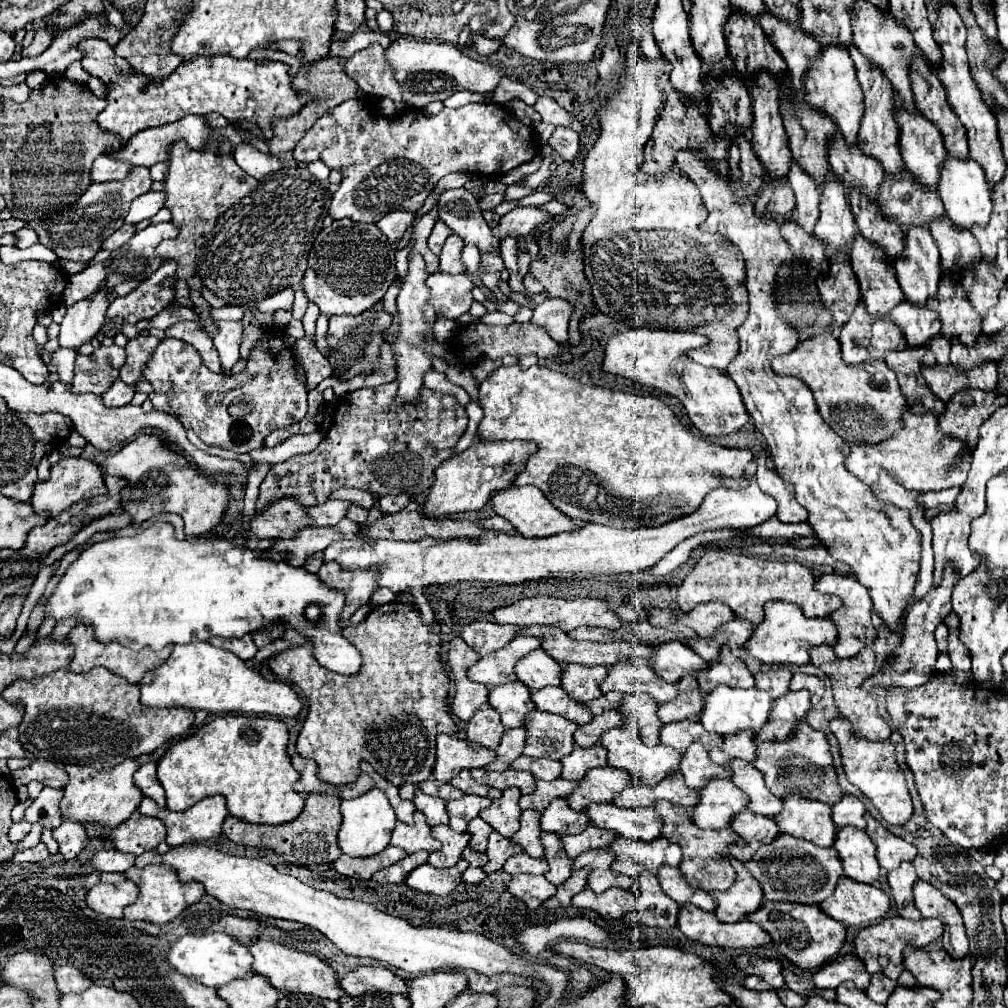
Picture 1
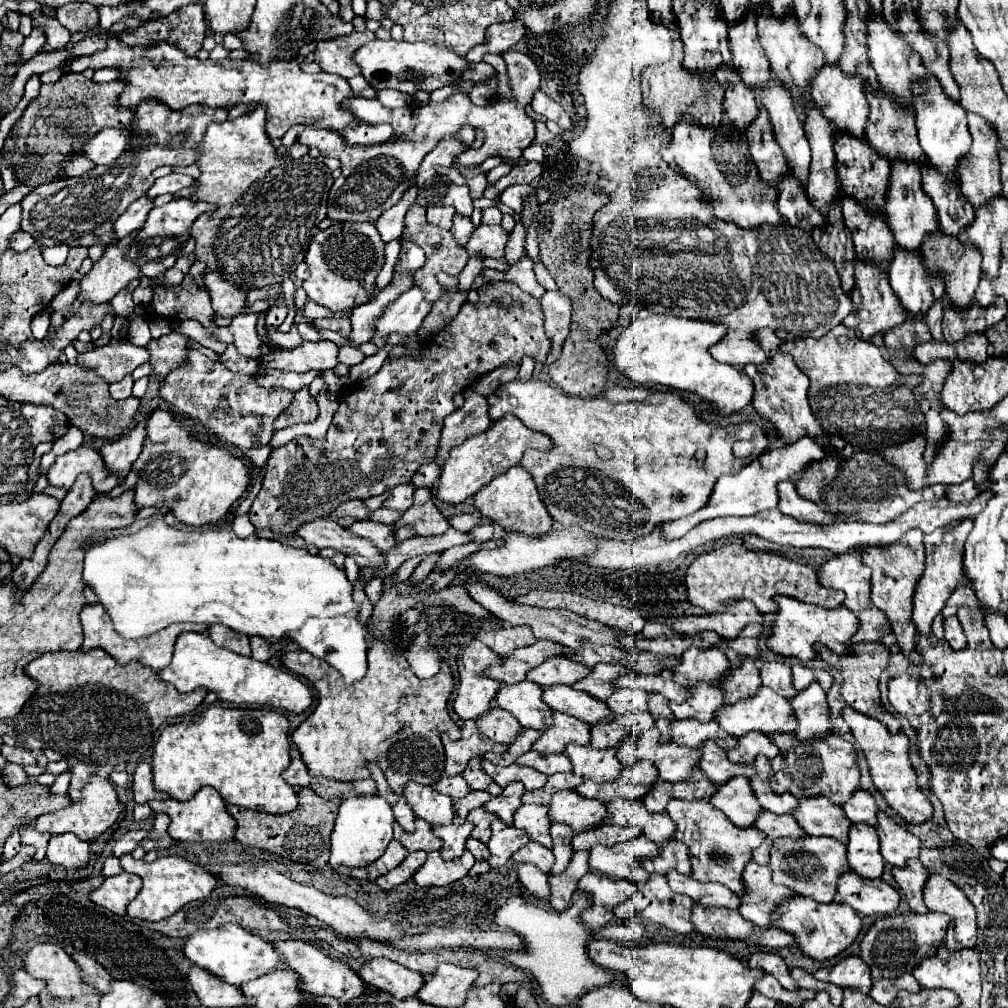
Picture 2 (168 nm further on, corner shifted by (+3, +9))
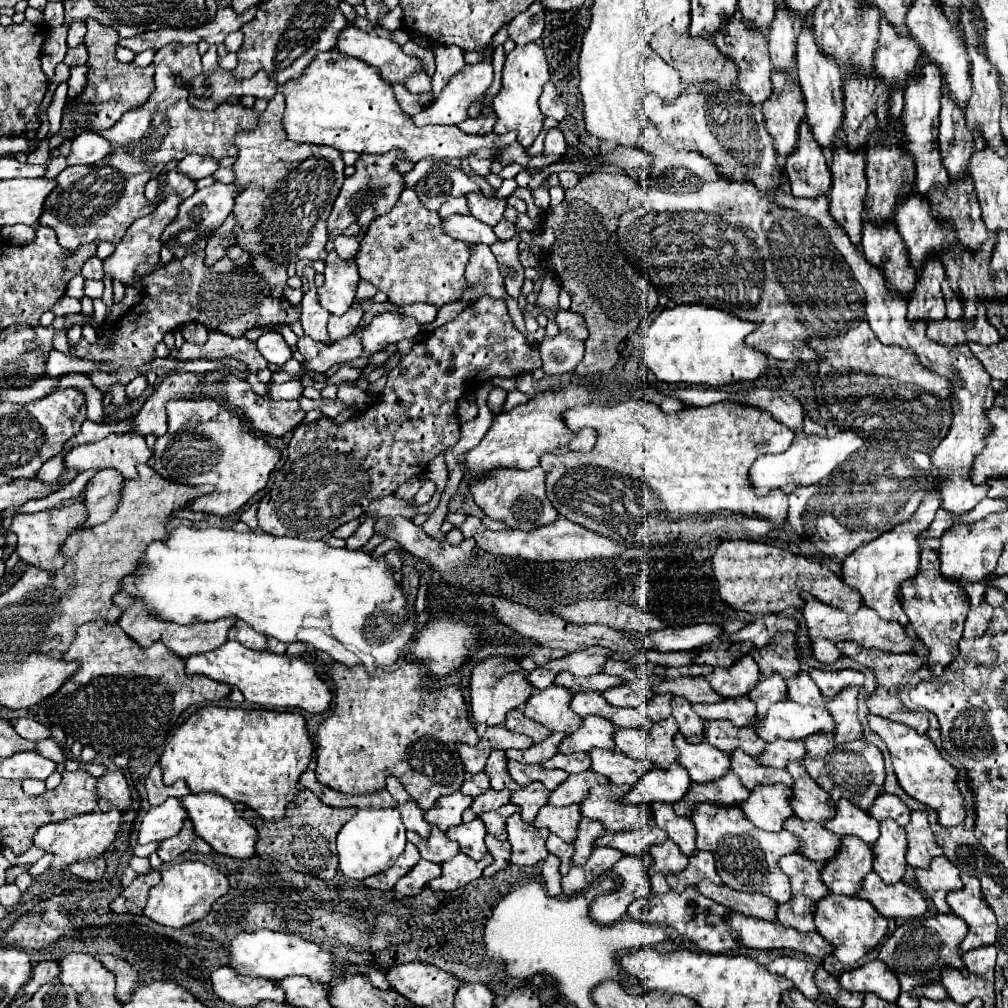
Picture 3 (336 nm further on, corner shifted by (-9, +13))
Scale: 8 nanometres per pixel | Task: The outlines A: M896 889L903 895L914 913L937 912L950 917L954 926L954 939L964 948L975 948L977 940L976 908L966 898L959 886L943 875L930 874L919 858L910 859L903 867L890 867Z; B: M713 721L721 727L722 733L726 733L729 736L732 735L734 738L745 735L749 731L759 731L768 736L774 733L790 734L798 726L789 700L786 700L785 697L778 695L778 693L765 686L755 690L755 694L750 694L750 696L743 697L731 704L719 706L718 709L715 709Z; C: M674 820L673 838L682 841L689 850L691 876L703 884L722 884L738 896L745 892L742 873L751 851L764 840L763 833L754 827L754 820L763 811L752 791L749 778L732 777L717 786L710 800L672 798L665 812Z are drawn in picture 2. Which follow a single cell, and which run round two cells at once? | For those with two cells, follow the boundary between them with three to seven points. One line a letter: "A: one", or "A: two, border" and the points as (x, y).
A: two, border (931, 874), (922, 888), (922, 900), (928, 911)
B: one
C: two, border (709, 800), (710, 804), (718, 808), (737, 826), (752, 826)

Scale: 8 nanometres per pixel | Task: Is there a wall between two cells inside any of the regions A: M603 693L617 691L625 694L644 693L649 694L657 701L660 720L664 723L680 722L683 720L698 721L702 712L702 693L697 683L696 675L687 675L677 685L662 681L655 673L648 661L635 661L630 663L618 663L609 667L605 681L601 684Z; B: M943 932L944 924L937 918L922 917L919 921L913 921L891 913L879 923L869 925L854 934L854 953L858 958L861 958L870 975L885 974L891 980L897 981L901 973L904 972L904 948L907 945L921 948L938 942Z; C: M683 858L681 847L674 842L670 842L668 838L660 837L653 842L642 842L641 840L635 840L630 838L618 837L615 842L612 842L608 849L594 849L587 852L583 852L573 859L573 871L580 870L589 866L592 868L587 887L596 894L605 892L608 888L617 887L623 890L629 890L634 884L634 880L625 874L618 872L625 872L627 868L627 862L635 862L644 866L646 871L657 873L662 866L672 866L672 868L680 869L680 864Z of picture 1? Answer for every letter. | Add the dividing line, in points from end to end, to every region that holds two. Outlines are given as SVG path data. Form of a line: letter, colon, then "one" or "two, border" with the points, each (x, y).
A: two, border (676, 685), (676, 696), (659, 704)
B: one
C: two, border (609, 848), (614, 857), (611, 867), (617, 872)

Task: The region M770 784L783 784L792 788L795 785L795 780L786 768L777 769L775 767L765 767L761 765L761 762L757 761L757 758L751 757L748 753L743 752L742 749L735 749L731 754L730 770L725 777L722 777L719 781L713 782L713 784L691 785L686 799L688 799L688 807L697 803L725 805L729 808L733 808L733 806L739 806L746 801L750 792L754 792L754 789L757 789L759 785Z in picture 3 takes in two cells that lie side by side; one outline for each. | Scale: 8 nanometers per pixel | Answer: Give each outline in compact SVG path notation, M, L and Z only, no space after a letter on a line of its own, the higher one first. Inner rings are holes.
M742 749L732 752L730 770L739 777L739 781L749 792L754 792L759 785L783 784L791 788L795 785L795 780L786 768L765 767Z
M729 770L725 777L713 784L691 785L686 799L688 799L688 807L697 803L725 805L733 808L733 806L739 806L746 801L749 795L750 792L739 781L739 777Z

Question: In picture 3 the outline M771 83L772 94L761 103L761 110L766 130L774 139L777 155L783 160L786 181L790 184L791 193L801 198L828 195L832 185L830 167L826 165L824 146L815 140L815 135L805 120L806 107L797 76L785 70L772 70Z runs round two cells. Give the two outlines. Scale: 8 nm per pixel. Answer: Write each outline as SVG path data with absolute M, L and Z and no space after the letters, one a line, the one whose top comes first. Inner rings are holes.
M772 70L771 83L773 85L772 94L770 94L766 101L761 103L761 110L766 130L774 139L777 155L783 160L794 151L798 141L798 125L806 118L806 107L803 93L795 74L785 70Z
M807 120L798 125L794 151L783 159L786 181L795 197L807 198L829 194L832 185L830 167L826 165L824 146L819 145Z

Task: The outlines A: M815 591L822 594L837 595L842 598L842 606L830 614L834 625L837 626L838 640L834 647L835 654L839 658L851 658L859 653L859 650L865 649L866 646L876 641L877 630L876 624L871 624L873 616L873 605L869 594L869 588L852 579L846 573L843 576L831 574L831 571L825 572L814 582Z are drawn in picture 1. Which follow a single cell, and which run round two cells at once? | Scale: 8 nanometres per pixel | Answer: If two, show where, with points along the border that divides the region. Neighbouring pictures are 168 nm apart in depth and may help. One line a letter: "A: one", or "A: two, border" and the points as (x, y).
A: one

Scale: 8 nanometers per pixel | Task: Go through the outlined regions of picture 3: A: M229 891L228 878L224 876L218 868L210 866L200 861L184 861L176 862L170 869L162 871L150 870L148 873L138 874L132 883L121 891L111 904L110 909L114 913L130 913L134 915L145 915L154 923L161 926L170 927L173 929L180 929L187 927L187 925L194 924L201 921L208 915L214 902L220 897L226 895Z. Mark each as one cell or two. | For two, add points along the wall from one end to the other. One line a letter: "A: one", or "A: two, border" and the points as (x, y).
A: two, border (161, 873), (159, 882), (148, 892), (142, 909), (143, 914)

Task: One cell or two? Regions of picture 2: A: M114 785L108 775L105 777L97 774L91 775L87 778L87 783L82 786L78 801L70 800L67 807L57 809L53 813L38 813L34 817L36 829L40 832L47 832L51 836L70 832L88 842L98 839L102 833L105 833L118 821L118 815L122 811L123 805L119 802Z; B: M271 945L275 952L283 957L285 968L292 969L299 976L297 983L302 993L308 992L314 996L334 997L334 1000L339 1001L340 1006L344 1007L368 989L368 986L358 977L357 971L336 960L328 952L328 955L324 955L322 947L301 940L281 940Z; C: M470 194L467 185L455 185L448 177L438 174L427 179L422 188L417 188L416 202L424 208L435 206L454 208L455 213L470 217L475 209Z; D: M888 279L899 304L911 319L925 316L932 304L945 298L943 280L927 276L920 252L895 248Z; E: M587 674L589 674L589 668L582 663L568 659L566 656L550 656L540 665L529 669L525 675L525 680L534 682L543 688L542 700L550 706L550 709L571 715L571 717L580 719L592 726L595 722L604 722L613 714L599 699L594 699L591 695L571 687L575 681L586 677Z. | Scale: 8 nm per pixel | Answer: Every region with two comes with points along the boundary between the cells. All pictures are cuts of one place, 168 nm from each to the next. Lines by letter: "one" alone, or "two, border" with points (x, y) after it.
A: one
B: one
C: one
D: one
E: two, border (570, 686), (559, 683), (543, 688)

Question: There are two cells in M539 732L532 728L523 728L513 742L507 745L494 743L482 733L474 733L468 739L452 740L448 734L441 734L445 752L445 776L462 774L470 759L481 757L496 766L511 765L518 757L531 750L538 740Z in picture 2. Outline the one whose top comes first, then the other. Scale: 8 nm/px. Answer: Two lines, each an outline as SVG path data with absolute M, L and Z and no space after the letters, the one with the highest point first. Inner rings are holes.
M523 728L517 733L513 742L510 742L507 746L507 750L504 753L488 752L485 753L483 758L492 762L496 766L511 765L516 762L518 757L525 754L528 750L531 750L532 745L538 740L539 732L532 728Z
M480 732L472 734L468 739L457 740L452 740L448 734L441 734L441 740L445 752L445 776L462 774L470 759L482 759L485 753L504 753L507 750L507 745L494 743Z

